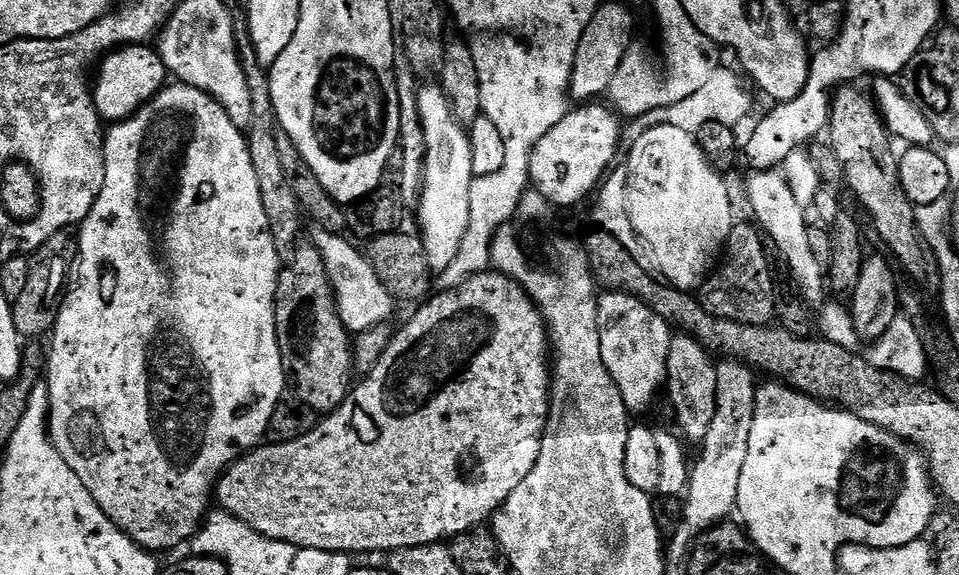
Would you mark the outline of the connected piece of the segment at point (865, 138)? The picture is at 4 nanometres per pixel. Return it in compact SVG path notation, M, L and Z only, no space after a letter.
M856 86L837 87L831 97L831 112L826 129L827 143L838 158L844 171L843 183L848 184L856 200L868 211L878 235L884 239L900 268L913 280L921 293L940 291L940 267L936 251L926 242L918 226L916 205L906 198L900 181L900 161L892 156L890 133L877 109L864 97Z

